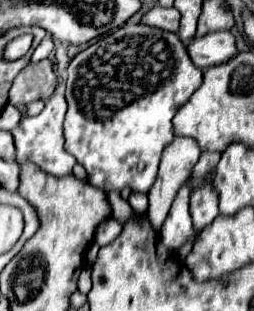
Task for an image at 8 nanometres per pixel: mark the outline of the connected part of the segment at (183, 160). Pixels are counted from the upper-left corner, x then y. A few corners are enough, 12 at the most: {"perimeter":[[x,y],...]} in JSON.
{"perimeter":[[176,137],[164,149],[148,193],[156,233],[176,191],[200,157],[198,143]]}

